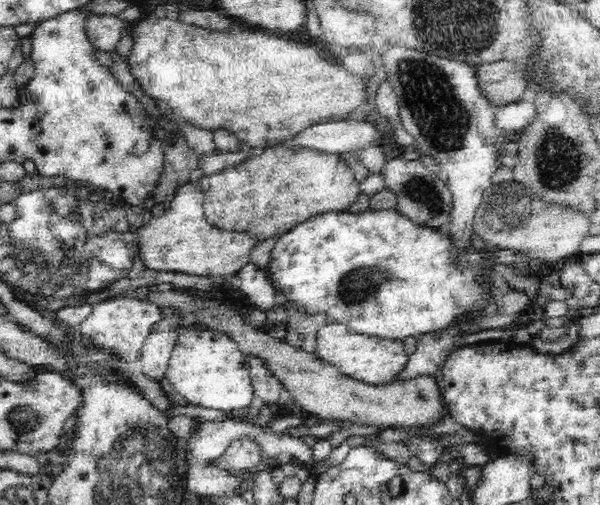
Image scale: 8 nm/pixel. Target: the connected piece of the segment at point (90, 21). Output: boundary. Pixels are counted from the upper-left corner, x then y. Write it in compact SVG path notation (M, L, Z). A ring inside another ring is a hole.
M88 16L84 30L88 34L88 40L94 48L100 52L116 52L116 46L120 44L122 36L130 32L130 24L122 20L120 16Z

